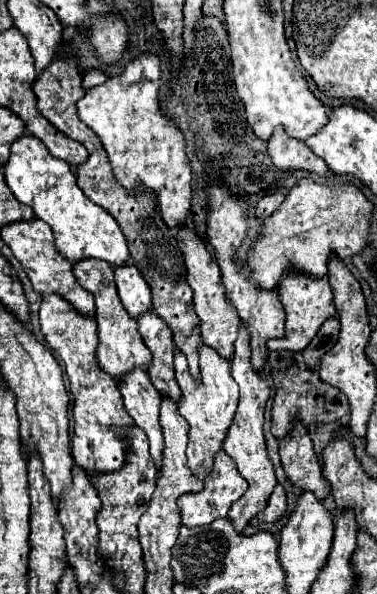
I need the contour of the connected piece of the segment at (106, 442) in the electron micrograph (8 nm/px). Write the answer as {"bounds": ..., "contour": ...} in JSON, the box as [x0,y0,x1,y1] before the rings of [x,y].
{"bounds":[40,294,134,472],"contour":[[[44,294],[40,304],[40,328],[48,348],[62,360],[66,378],[70,384],[70,392],[74,398],[72,416],[72,456],[74,462],[80,464],[88,472],[112,472],[122,468],[126,444],[118,440],[116,434],[110,432],[112,424],[134,424],[124,408],[122,394],[118,392],[116,380],[110,374],[102,372],[94,358],[94,350],[98,344],[96,324],[92,316],[80,314],[66,298],[58,294]]]}

